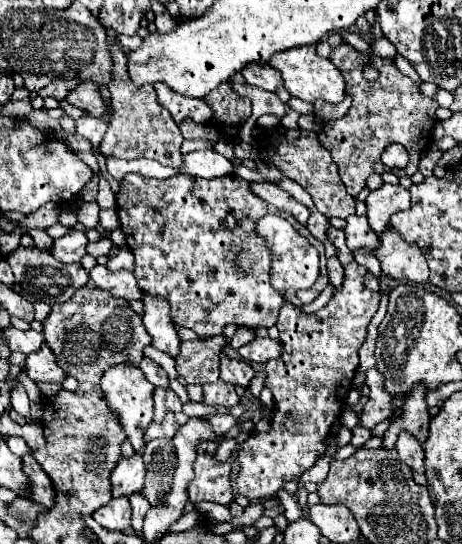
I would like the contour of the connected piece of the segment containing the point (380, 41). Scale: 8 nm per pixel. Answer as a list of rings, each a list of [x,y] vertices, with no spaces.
[[[380,36],[380,38],[376,38],[374,40],[374,44],[372,44],[372,52],[376,54],[376,56],[388,56],[388,58],[394,58],[398,52],[394,50],[394,46],[384,38],[384,36]]]

